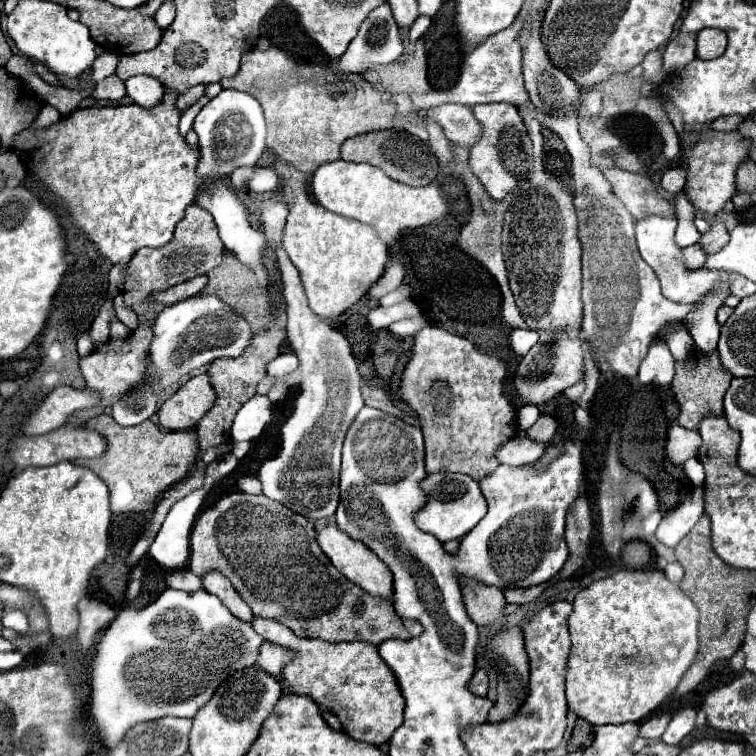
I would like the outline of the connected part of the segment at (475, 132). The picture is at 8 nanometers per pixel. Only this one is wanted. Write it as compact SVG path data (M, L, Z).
M446 103L446 105L438 105L438 107L428 109L426 115L430 119L434 119L444 129L446 137L454 145L462 145L462 147L470 149L482 133L480 123L476 121L470 107L466 107L466 105Z

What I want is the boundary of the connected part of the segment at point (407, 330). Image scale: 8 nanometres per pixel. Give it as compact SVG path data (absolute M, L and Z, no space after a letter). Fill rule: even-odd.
M414 317L414 319L404 319L404 321L396 321L392 323L388 329L395 336L405 338L408 336L414 336L414 333L418 333L420 329L426 327L426 317Z

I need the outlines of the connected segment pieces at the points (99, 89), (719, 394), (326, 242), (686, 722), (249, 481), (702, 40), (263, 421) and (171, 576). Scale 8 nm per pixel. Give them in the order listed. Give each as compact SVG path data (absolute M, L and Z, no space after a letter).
M111 75L97 83L93 92L93 98L98 100L119 101L124 96L126 96L125 83L116 75Z
M700 349L690 351L688 361L684 361L684 365L676 367L676 375L672 381L672 389L676 395L676 401L680 403L680 415L678 415L678 423L686 429L698 429L700 419L706 415L722 415L724 413L724 393L728 389L732 381L732 375L726 373L726 369L722 369L718 351L714 353L702 353Z
M316 201L292 205L282 247L300 271L310 309L326 319L334 319L350 309L380 279L388 261L388 247L372 227L336 215Z
M692 707L678 711L670 719L670 723L662 735L662 741L664 743L680 743L694 729L694 721L696 721L696 711Z
M242 477L238 481L238 489L244 491L244 493L250 493L250 495L260 495L262 493L262 485L256 477Z
M702 29L698 33L698 47L696 47L696 57L700 59L716 59L724 53L728 41L726 33L722 29Z
M254 395L242 405L232 425L234 441L252 441L272 421L272 403L266 395Z
M190 569L170 571L168 573L168 585L172 589L180 589L180 591L186 591L186 593L194 593L194 591L200 591L204 587L202 579L198 575L194 575Z

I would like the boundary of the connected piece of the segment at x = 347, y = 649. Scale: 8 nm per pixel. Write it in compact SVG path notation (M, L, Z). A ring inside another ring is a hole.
M254 617L252 627L266 641L294 653L294 659L282 671L286 687L296 695L312 697L320 707L332 711L352 739L382 745L388 743L392 733L402 725L404 697L394 673L374 645L364 641L328 643L320 639L300 639L286 625L262 617Z

